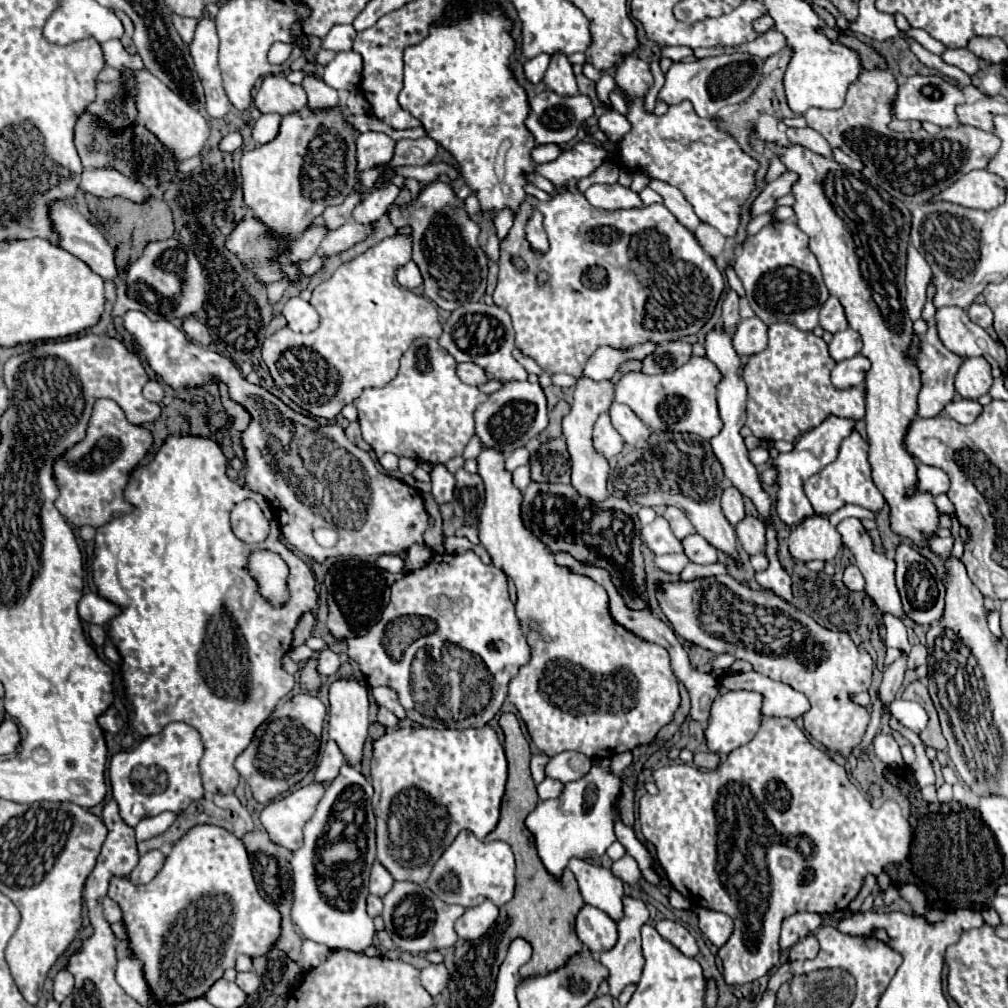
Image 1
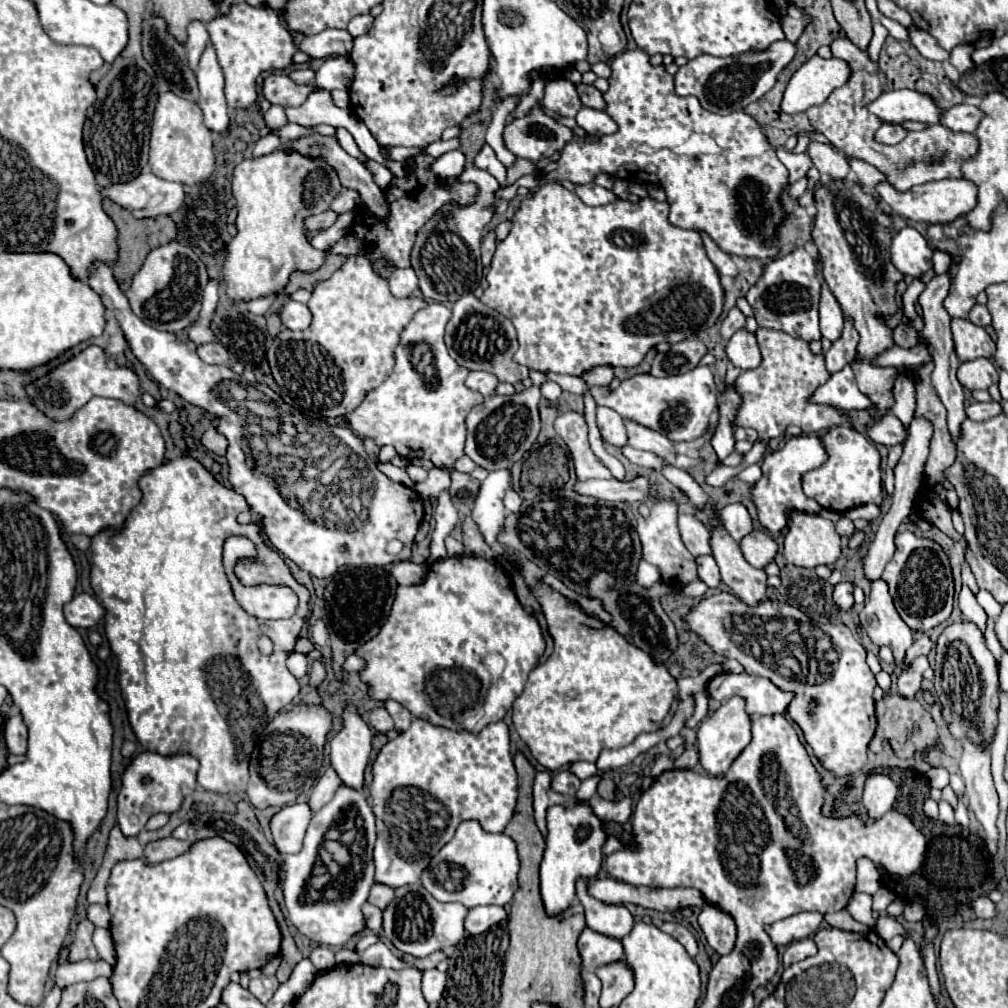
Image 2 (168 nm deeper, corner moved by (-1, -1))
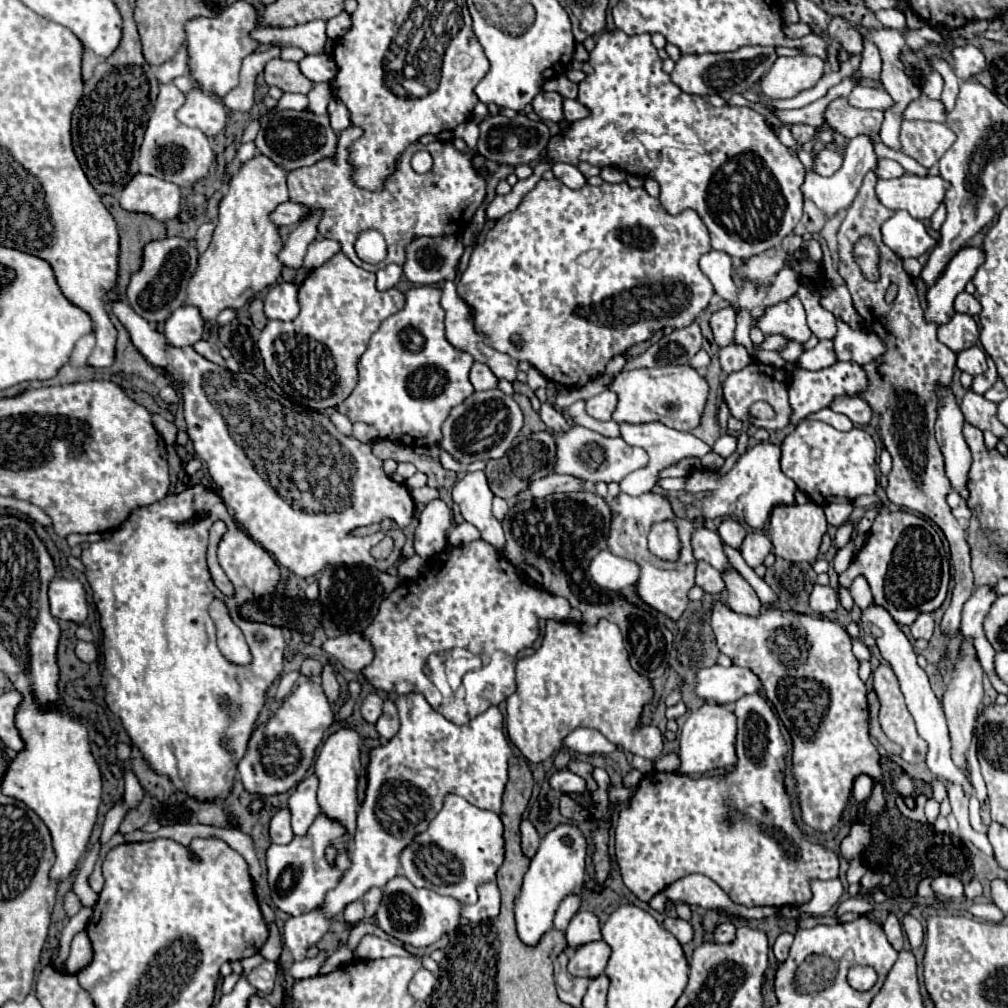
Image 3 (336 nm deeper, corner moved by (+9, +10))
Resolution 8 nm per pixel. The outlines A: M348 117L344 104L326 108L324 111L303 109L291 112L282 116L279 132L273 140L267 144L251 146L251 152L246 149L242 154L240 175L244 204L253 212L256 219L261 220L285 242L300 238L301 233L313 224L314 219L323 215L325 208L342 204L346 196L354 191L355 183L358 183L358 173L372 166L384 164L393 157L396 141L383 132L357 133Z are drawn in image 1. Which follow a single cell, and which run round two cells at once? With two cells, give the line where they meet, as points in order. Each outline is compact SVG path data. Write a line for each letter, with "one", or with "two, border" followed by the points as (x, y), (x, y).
A: two, border (358, 133), (355, 141), (356, 168), (358, 172)

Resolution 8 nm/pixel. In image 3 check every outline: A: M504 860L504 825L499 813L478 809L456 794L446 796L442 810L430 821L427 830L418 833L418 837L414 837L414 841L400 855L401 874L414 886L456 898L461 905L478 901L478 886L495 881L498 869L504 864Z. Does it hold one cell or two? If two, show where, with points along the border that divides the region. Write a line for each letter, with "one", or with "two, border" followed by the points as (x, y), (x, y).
A: one

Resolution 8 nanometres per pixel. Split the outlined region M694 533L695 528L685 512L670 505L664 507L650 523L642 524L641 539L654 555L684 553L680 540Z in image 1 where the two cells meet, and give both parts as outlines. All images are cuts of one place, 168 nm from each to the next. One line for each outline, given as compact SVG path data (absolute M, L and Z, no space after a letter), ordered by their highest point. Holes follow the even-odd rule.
M670 505L664 507L660 514L667 519L668 524L671 526L671 531L678 540L683 540L685 536L696 533L692 522L688 520L683 510Z
M660 513L647 525L642 524L641 539L654 555L684 553L682 543L675 537L667 519Z

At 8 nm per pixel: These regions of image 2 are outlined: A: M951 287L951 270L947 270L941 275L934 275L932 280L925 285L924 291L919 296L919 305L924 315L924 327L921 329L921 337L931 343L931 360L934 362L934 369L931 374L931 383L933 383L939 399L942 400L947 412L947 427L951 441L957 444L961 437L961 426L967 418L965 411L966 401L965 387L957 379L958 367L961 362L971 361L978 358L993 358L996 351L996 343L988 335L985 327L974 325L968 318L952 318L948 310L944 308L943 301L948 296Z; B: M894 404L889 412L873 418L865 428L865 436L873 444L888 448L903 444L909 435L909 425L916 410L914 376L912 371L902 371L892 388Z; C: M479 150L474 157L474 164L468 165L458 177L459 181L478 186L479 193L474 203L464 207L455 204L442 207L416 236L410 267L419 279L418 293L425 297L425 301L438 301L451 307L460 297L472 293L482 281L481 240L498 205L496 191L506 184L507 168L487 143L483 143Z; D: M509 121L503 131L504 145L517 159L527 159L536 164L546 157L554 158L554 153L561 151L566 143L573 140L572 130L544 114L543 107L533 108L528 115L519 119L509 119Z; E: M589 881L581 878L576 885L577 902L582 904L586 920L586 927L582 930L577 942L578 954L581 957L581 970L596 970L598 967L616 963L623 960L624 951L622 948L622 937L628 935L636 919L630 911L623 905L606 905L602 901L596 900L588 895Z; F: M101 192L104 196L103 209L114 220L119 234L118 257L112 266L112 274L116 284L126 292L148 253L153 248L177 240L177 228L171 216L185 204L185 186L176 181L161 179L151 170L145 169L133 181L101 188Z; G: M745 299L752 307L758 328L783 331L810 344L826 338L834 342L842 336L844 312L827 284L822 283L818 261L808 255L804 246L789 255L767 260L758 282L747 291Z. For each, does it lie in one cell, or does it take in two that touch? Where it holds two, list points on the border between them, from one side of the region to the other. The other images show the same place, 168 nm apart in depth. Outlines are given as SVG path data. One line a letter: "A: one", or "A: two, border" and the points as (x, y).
A: two, border (953, 318), (950, 321), (953, 351), (961, 361)
B: two, border (889, 412), (899, 421), (908, 430)
C: two, border (473, 165), (487, 170), (502, 186)
D: one
E: two, border (586, 927), (605, 936), (611, 936), (620, 940)
F: two, border (104, 198), (109, 198), (126, 208), (136, 218), (158, 215), (170, 216)
G: two, border (822, 283), (819, 290), (818, 303), (818, 327), (822, 337)

